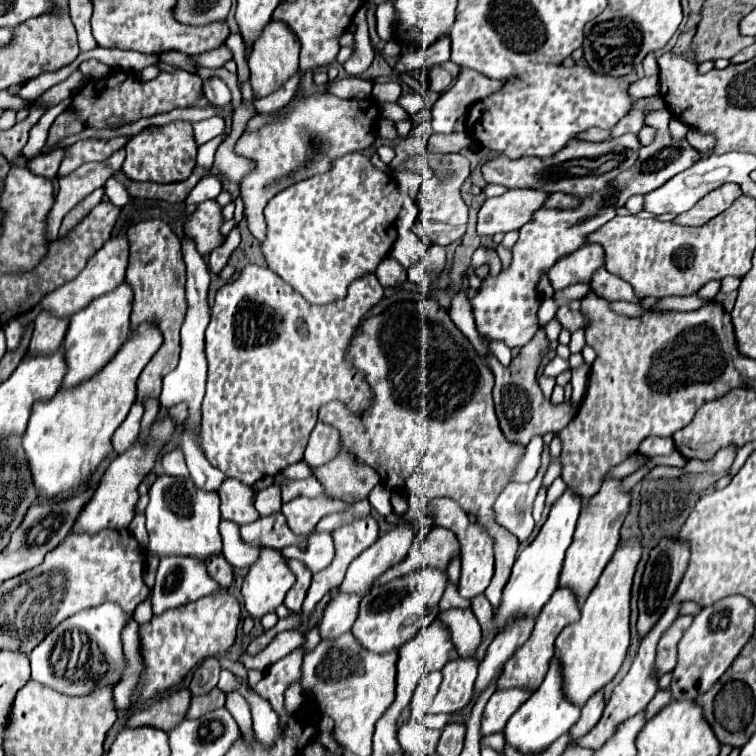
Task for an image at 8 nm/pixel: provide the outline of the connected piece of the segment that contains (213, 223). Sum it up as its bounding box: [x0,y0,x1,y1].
[185,200,221,256]

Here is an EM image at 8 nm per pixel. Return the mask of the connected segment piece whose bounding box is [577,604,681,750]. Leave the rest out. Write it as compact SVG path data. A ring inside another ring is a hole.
M671 604L671 606L665 610L665 614L659 618L659 622L657 622L657 624L649 630L649 634L643 638L643 642L641 642L641 646L639 646L639 652L637 652L637 656L635 656L635 660L633 660L633 664L631 664L627 676L615 686L615 690L613 690L613 694L611 694L611 698L609 698L609 702L607 702L607 706L605 706L605 712L603 712L601 720L595 724L595 728L593 728L589 734L585 734L585 736L581 736L581 738L577 740L577 746L593 748L593 750L601 748L601 746L613 736L613 730L617 730L617 726L619 726L621 722L633 718L635 714L639 714L639 712L643 712L643 710L647 708L647 704L651 702L651 698L653 698L655 692L657 692L657 680L653 678L653 662L655 662L657 642L659 642L661 634L663 634L663 632L673 624L673 620L677 618L679 608L681 608L679 604Z

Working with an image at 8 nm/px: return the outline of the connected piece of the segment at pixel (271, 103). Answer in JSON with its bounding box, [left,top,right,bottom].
[254,71,302,113]

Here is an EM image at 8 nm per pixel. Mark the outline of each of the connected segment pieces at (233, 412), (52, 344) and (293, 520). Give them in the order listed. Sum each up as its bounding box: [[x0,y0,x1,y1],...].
[[197,264,383,486],[29,310,69,354],[281,496,347,536]]

